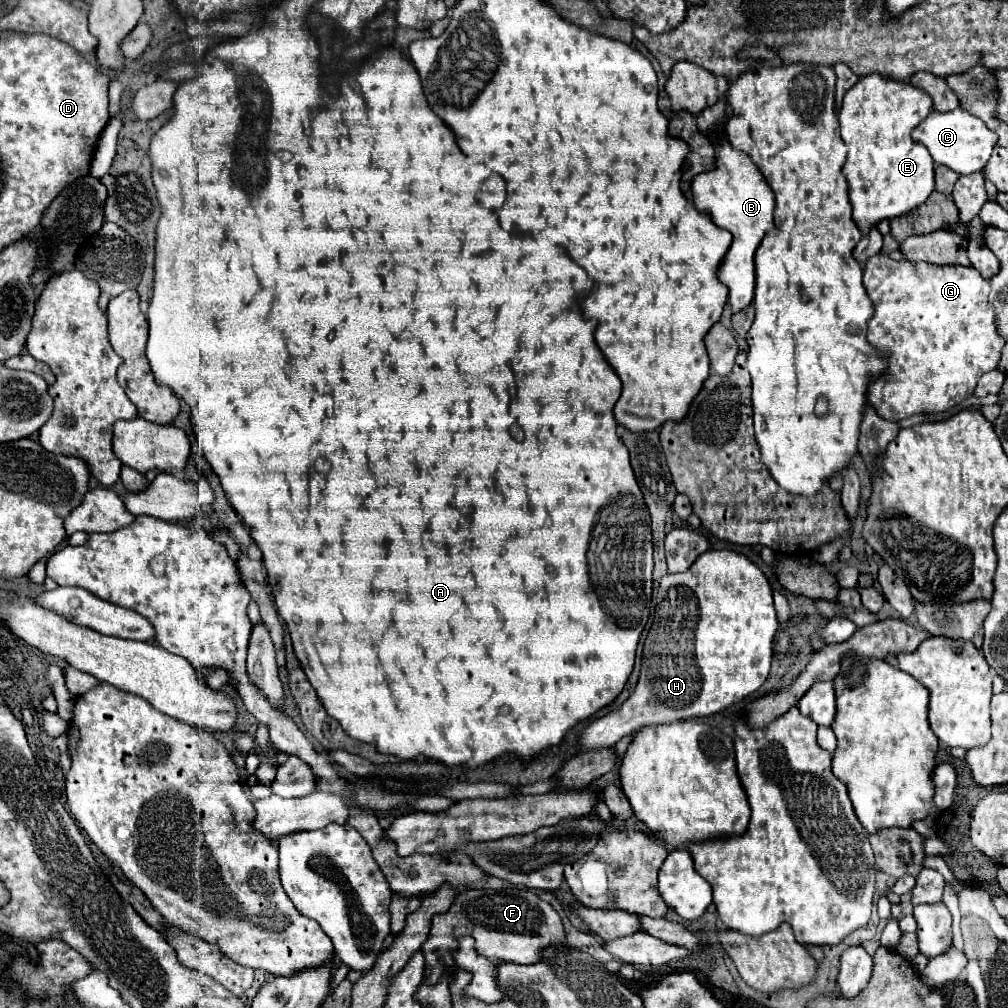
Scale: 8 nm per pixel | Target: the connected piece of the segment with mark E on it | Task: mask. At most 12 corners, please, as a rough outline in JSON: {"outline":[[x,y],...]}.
{"outline":[[862,77],[840,109],[854,221],[920,207],[934,161],[910,131],[932,99]]}

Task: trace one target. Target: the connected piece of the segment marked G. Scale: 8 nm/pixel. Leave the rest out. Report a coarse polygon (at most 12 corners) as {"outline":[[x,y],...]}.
{"outline":[[864,265],[880,417],[942,413],[1004,339],[972,267]]}

